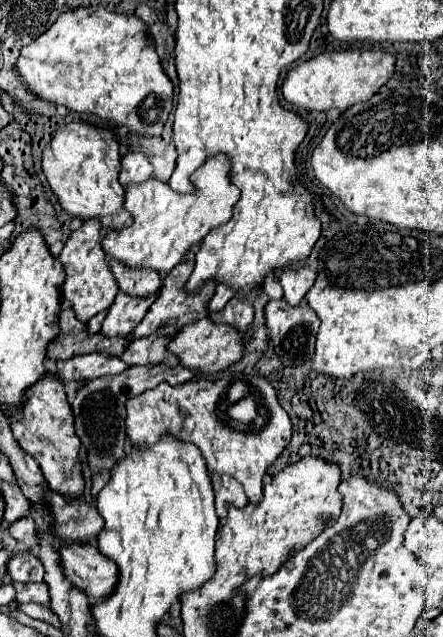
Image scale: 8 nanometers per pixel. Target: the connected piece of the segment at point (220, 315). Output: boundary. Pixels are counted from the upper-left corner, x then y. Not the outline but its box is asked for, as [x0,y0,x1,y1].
[209,296,253,332]

